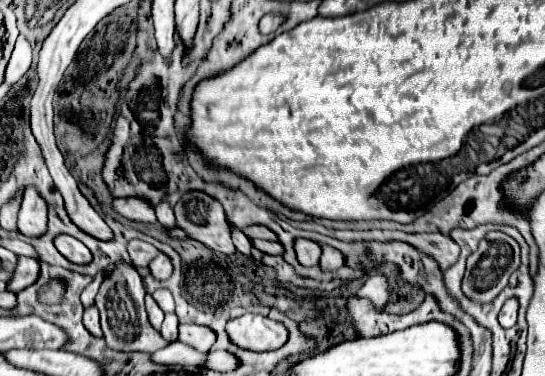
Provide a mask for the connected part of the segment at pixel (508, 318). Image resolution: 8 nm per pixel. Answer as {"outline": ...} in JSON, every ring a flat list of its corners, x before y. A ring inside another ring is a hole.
{"outline":[[509,298,509,300,503,304,501,312,499,312,499,324,501,324,503,328,511,328,511,326,517,322,517,310,519,310,517,298]]}

